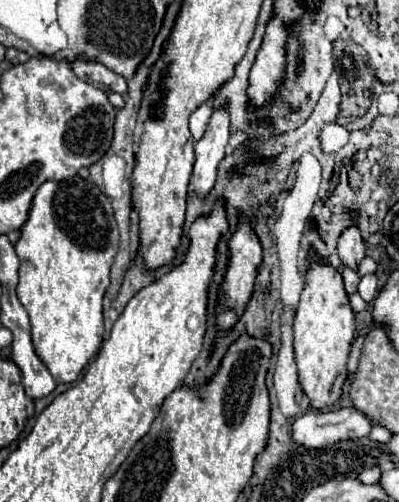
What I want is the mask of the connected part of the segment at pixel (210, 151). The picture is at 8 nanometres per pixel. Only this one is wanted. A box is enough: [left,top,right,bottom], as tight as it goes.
[191,102,229,196]

